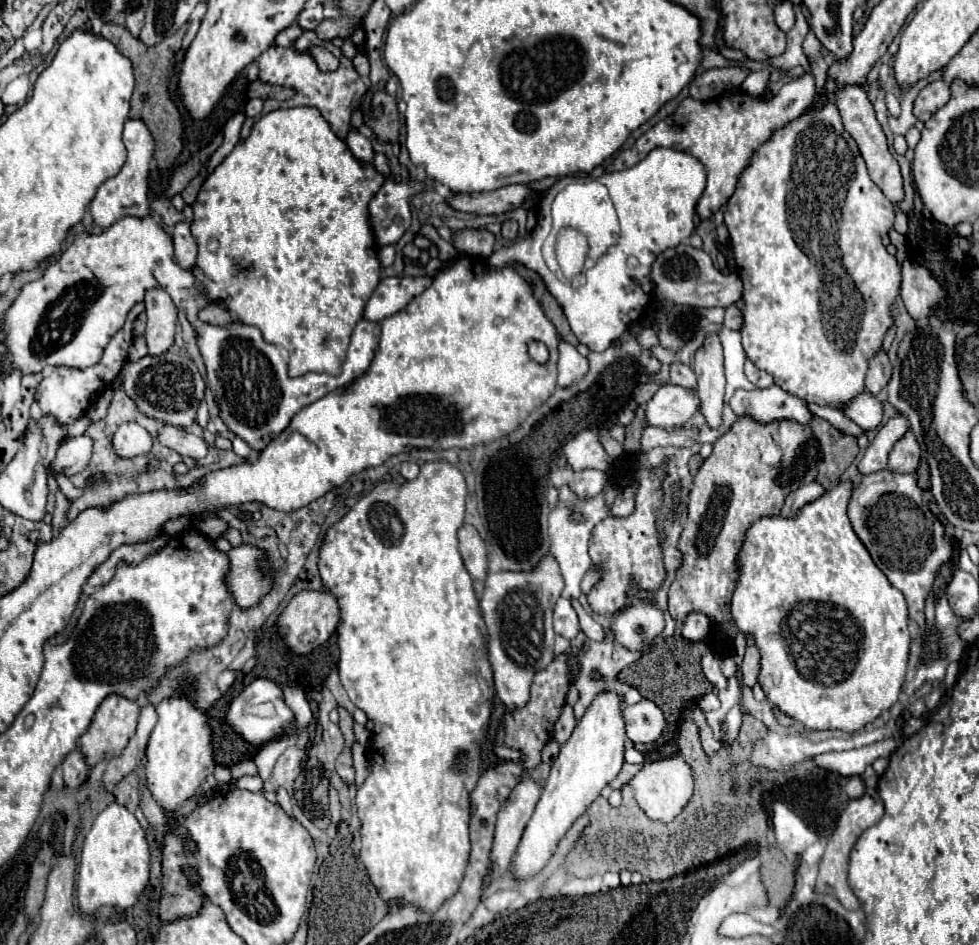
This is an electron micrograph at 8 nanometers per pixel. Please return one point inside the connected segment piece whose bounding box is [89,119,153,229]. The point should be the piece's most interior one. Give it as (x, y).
(125, 195)

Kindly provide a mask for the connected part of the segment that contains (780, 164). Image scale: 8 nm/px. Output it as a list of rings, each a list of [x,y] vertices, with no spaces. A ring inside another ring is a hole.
[[[827,103],[823,109],[817,109],[813,105],[799,119],[795,119],[787,127],[775,131],[771,135],[771,139],[765,141],[753,153],[751,163],[741,173],[737,189],[727,203],[725,225],[727,225],[729,235],[731,235],[731,247],[733,247],[733,255],[735,255],[736,270],[741,281],[743,281],[743,285],[745,285],[745,291],[743,291],[745,309],[743,309],[743,327],[741,327],[743,347],[745,347],[747,357],[751,357],[759,369],[767,371],[773,377],[775,385],[779,385],[781,389],[785,389],[797,397],[803,397],[805,401],[811,401],[817,405],[829,405],[835,409],[843,409],[851,399],[865,393],[867,365],[881,351],[883,337],[893,327],[891,307],[895,305],[897,293],[899,293],[901,267],[899,267],[897,259],[893,255],[889,255],[885,245],[881,243],[881,237],[885,233],[889,233],[889,229],[893,227],[893,219],[895,219],[893,203],[887,201],[887,197],[883,197],[883,193],[871,181],[857,143],[853,141],[853,137],[849,133],[845,133],[845,129],[841,125],[841,117],[839,117],[835,103]]]

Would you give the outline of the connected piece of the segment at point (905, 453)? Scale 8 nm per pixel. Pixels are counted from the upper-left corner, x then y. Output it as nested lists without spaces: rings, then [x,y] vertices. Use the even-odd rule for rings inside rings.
[[[907,431],[891,449],[889,453],[889,469],[895,469],[895,473],[913,473],[919,465],[921,449],[911,431]]]

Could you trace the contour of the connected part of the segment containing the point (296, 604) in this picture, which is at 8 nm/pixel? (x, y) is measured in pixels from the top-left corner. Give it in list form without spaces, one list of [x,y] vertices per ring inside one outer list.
[[[299,591],[291,597],[287,607],[277,617],[277,631],[283,637],[283,643],[295,653],[295,655],[309,655],[315,647],[323,645],[333,633],[335,625],[339,623],[339,605],[335,597],[327,591]]]

